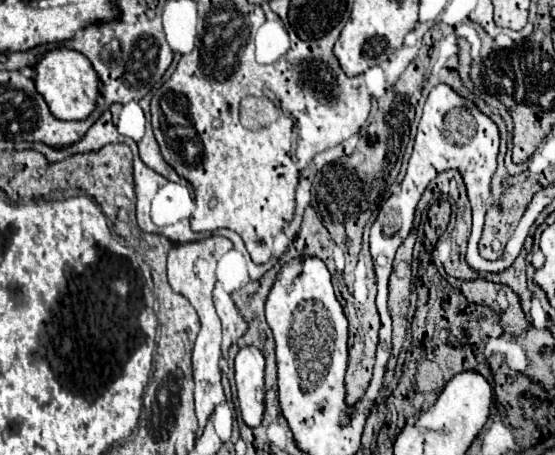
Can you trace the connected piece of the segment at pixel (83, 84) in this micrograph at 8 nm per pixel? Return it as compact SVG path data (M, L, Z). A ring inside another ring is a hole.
M70 48L48 50L46 54L38 56L34 72L36 90L42 94L50 112L58 120L82 120L94 110L98 96L98 74L94 72L90 60L84 54Z

